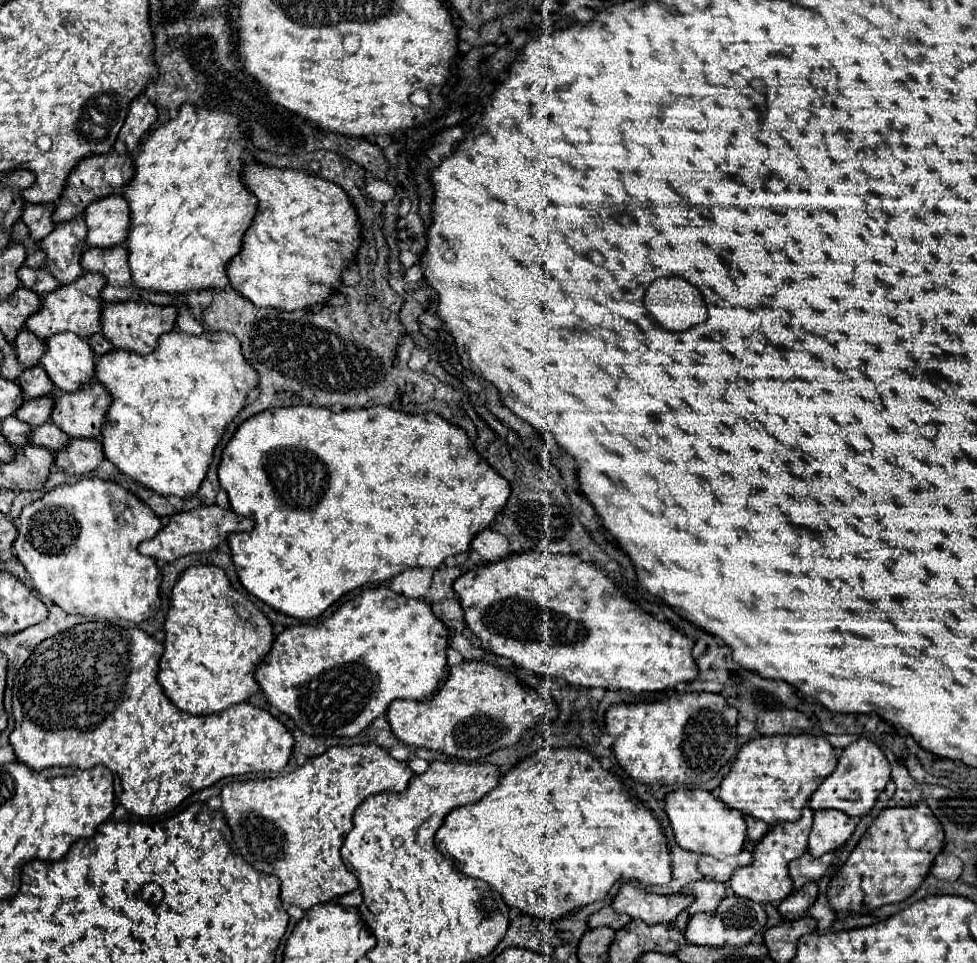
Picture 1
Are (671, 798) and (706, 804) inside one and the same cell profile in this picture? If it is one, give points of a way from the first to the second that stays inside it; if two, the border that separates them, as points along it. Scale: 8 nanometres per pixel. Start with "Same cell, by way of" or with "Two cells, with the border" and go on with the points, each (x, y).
Same cell, by way of (675, 812), (708, 816), (708, 805)

